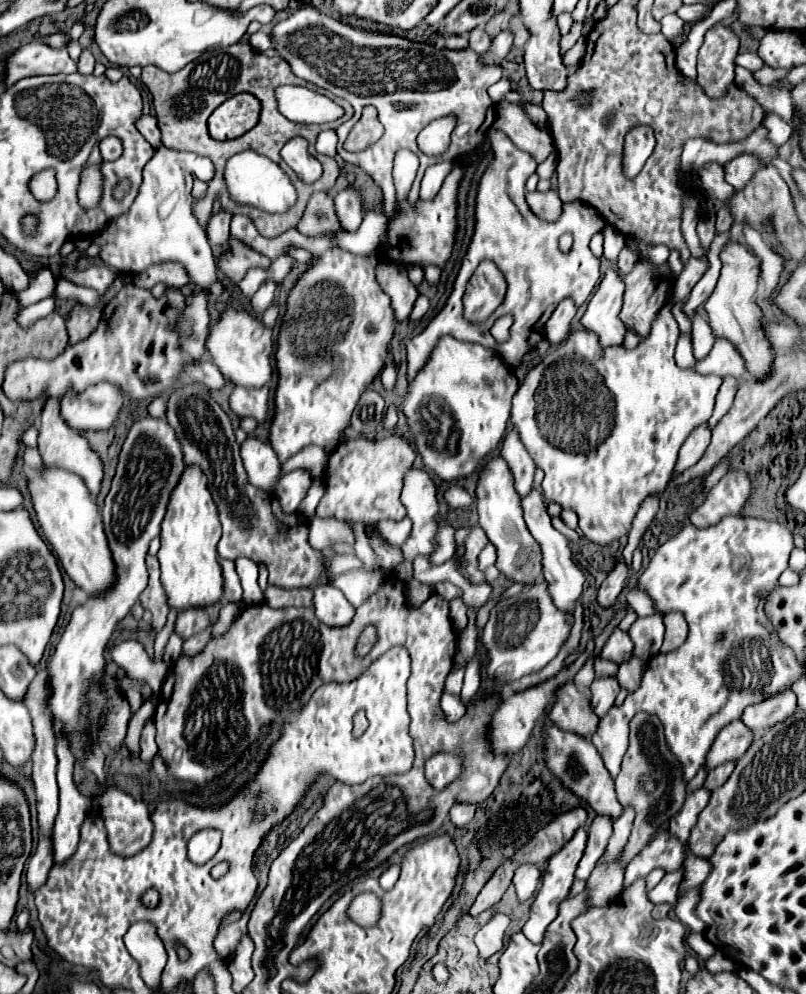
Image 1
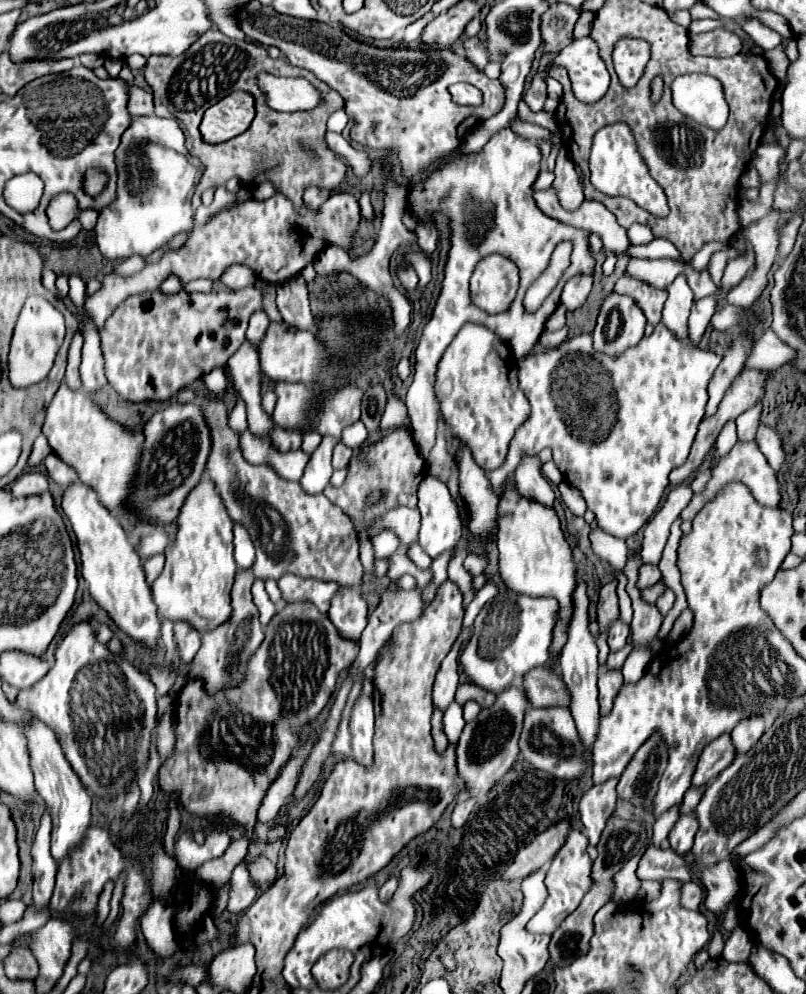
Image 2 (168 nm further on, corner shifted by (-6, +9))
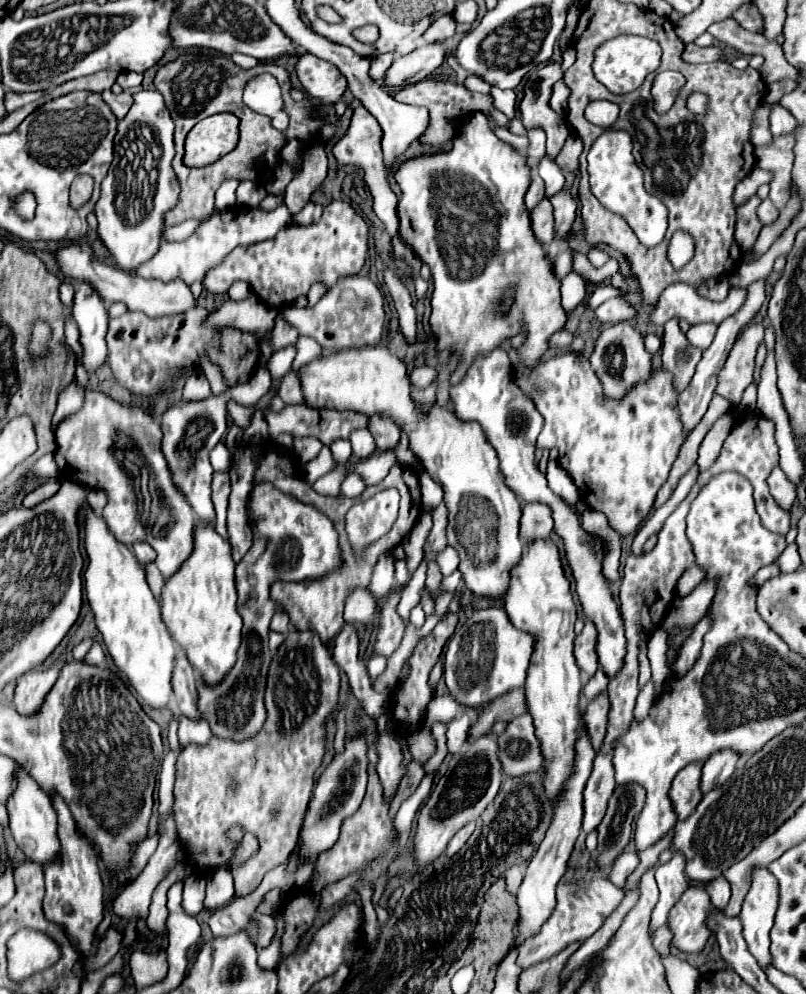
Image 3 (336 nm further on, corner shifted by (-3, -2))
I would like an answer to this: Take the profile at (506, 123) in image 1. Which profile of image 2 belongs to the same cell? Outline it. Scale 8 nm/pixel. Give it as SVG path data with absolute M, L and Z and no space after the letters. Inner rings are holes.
M516 118L516 122L512 122L512 130L516 134L522 134L522 138L528 138L528 140L538 140L538 138L544 138L544 140L552 140L552 132L536 126L536 124L530 124L530 122L522 122L520 118Z

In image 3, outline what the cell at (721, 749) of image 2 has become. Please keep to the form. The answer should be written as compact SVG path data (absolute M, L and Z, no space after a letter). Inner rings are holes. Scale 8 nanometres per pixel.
M695 761L681 769L669 791L679 821L687 819L701 801L701 765L703 761Z

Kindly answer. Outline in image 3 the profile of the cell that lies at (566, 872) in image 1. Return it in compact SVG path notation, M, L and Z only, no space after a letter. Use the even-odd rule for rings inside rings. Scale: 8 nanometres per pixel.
M567 867L565 877L557 885L557 907L553 909L551 917L539 927L539 931L531 937L527 937L519 947L519 957L517 963L527 969L529 965L549 959L561 949L565 949L573 941L583 941L591 937L603 921L617 909L625 893L613 885L607 877L605 871L599 869L589 869L589 867Z

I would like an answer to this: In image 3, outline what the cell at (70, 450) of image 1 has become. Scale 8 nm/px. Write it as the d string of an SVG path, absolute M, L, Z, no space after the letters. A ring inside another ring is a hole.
M87 391L85 407L61 421L55 429L55 461L63 477L71 477L77 483L87 485L89 489L105 491L107 505L103 507L103 519L107 521L111 533L117 541L131 547L135 541L145 541L157 551L157 569L167 579L193 551L193 527L195 515L183 495L171 481L165 457L161 453L161 427L159 423L145 413L143 409L121 405L99 391Z

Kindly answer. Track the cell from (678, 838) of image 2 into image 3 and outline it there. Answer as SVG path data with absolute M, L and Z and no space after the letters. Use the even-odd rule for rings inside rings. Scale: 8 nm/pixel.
M673 851L673 857L667 865L659 865L655 871L655 881L659 885L661 897L651 915L651 929L663 927L667 923L667 913L681 897L681 893L689 887L685 877L685 855Z

